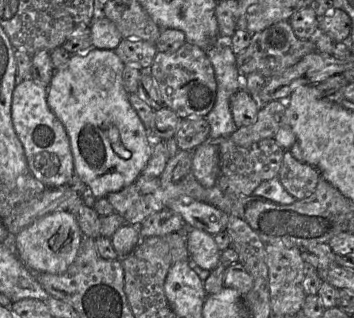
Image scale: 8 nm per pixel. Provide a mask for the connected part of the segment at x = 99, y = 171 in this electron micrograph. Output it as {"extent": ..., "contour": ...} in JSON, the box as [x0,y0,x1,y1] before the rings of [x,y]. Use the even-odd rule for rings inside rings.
{"extent":[47,48,153,198],"contour":[[[91,48],[85,53],[72,54],[64,67],[55,69],[47,88],[48,106],[61,121],[69,136],[75,172],[96,198],[106,197],[109,193],[132,184],[142,174],[153,150],[153,135],[149,134],[129,102],[129,94],[123,84],[124,67],[125,64],[115,50]],[[100,65],[110,67],[113,72],[114,82],[106,89],[100,88],[94,80],[94,72]]]}

